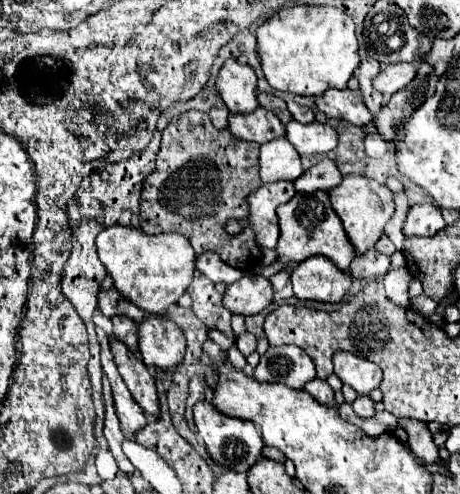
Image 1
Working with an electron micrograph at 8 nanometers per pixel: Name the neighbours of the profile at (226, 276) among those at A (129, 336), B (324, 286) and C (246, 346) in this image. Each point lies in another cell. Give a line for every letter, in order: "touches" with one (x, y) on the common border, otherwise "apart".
A: apart
B: apart
C: apart

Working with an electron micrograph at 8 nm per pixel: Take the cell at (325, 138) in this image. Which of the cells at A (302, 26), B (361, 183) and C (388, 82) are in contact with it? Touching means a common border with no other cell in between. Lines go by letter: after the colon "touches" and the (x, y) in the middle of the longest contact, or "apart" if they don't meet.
A: apart
B: apart
C: apart

